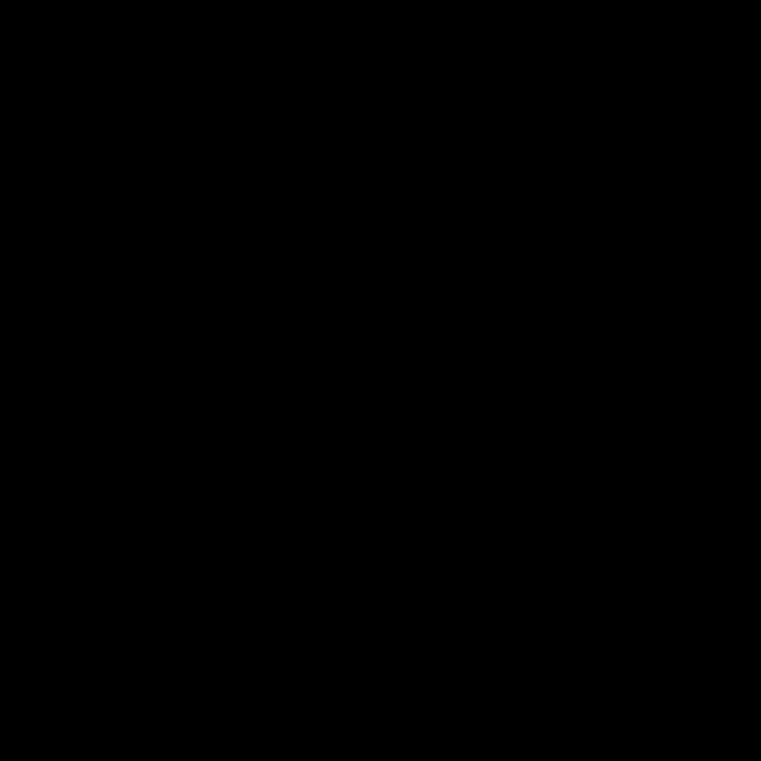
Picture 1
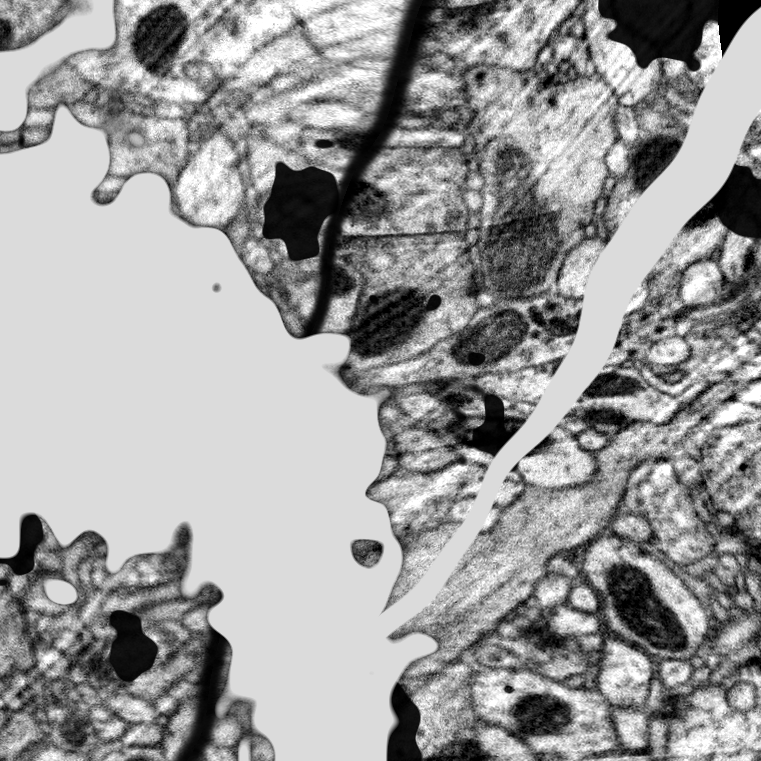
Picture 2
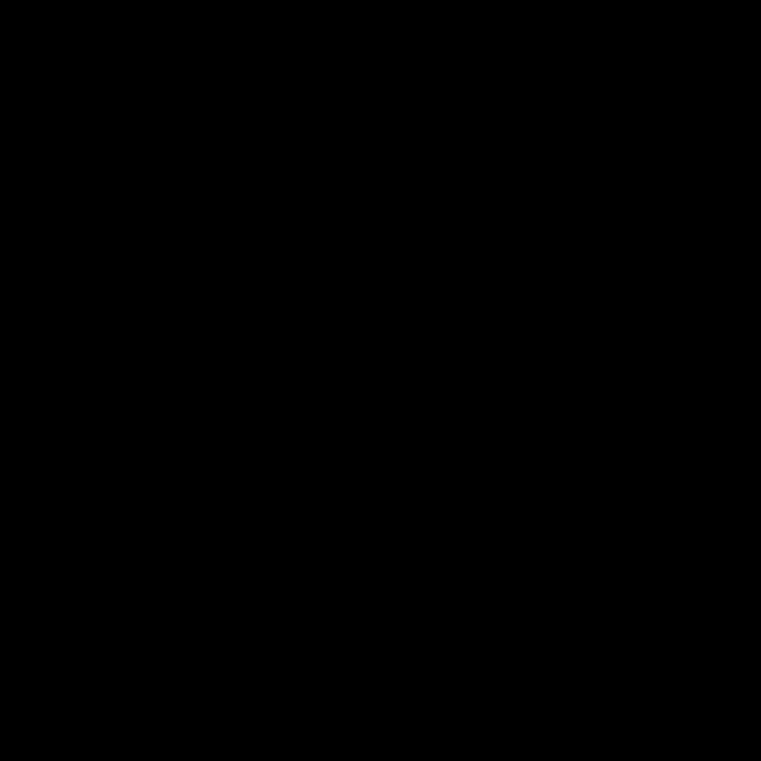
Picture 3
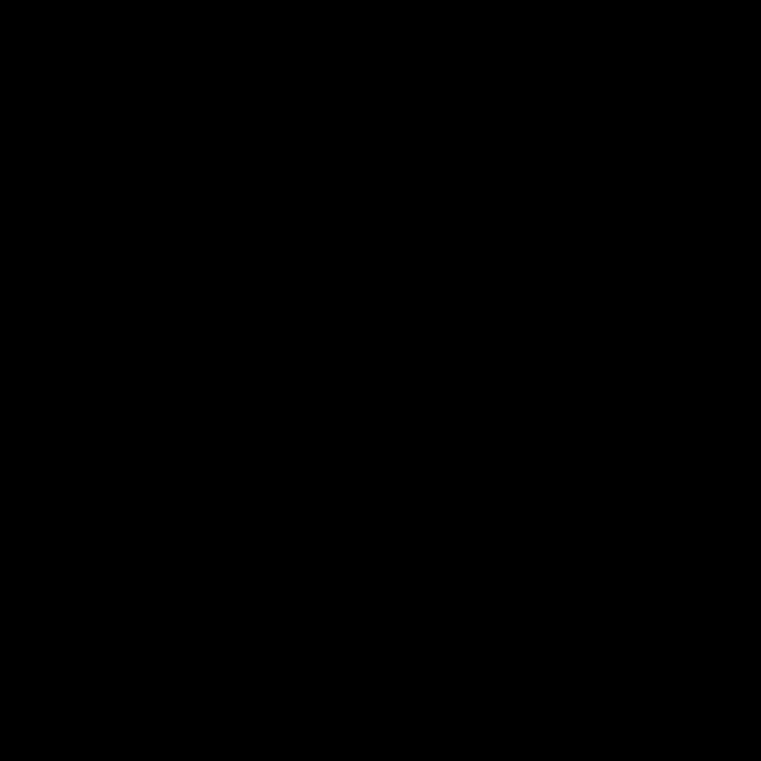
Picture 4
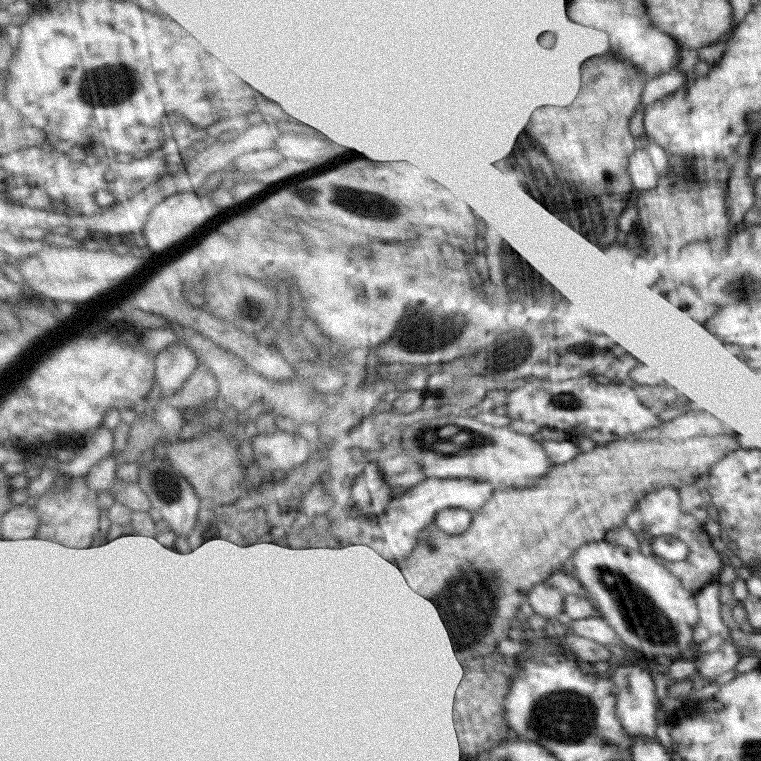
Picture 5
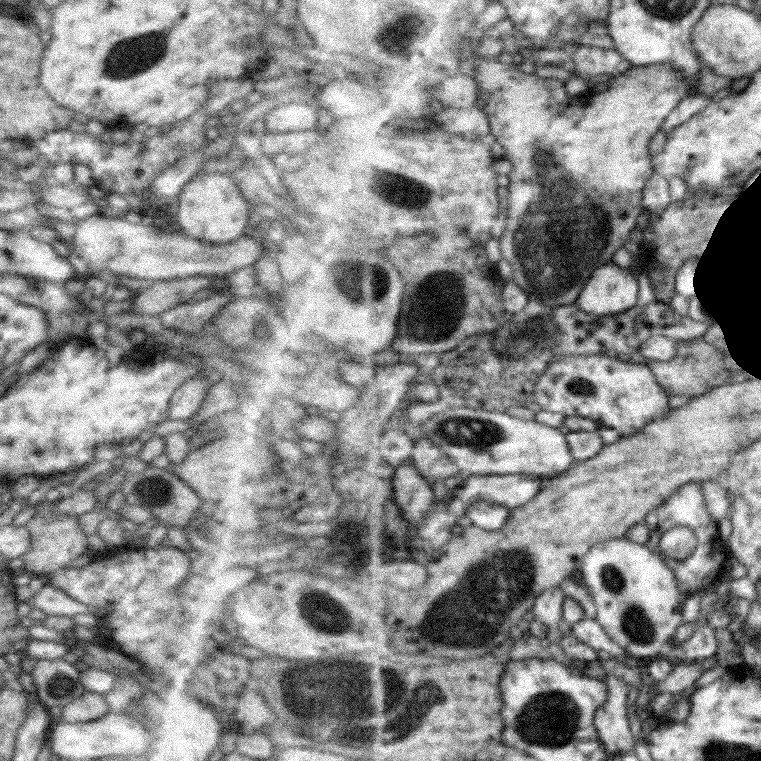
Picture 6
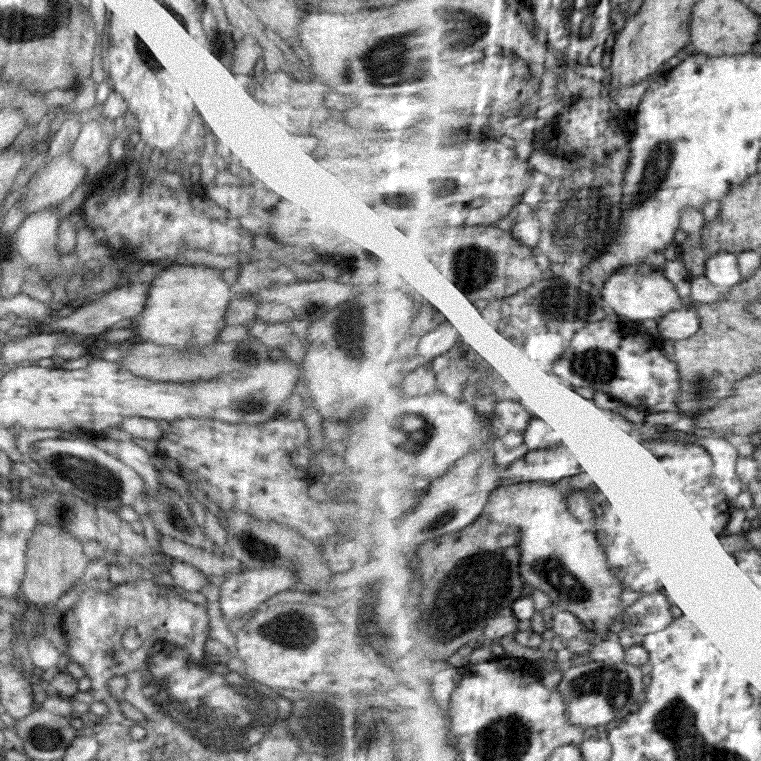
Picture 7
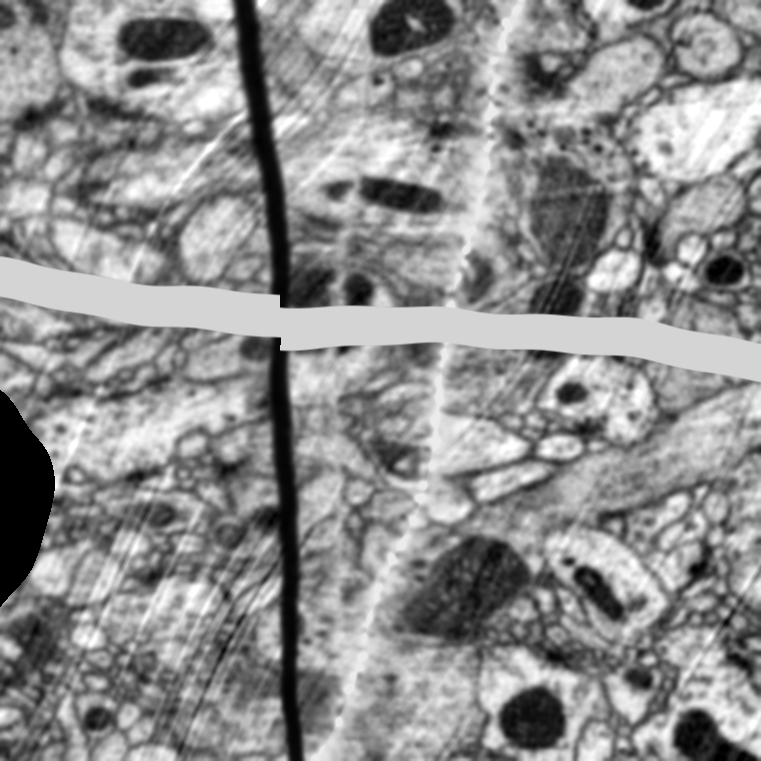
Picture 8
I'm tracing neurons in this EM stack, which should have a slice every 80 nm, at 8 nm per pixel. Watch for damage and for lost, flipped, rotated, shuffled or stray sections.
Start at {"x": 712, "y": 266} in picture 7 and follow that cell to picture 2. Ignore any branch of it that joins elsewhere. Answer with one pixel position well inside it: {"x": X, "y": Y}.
{"x": 703, "y": 282}

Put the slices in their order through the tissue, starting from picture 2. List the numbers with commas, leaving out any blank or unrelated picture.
2, 5, 6, 8, 7

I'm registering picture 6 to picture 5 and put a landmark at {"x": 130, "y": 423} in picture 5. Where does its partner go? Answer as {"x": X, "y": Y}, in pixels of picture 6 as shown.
{"x": 129, "y": 450}

